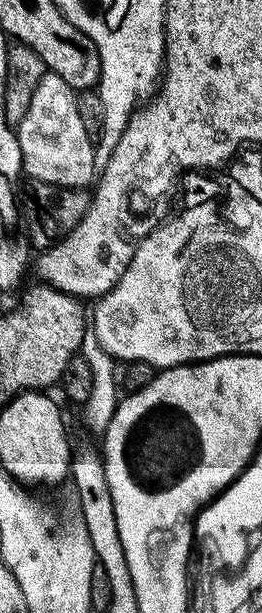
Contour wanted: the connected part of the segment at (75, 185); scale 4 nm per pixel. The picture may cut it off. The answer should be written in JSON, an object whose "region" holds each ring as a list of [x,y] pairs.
{"region":[[[51,71],[37,86],[25,119],[16,129],[24,173],[30,179],[62,189],[82,189],[92,183],[97,172],[95,144],[78,115],[75,95],[71,86]]]}

